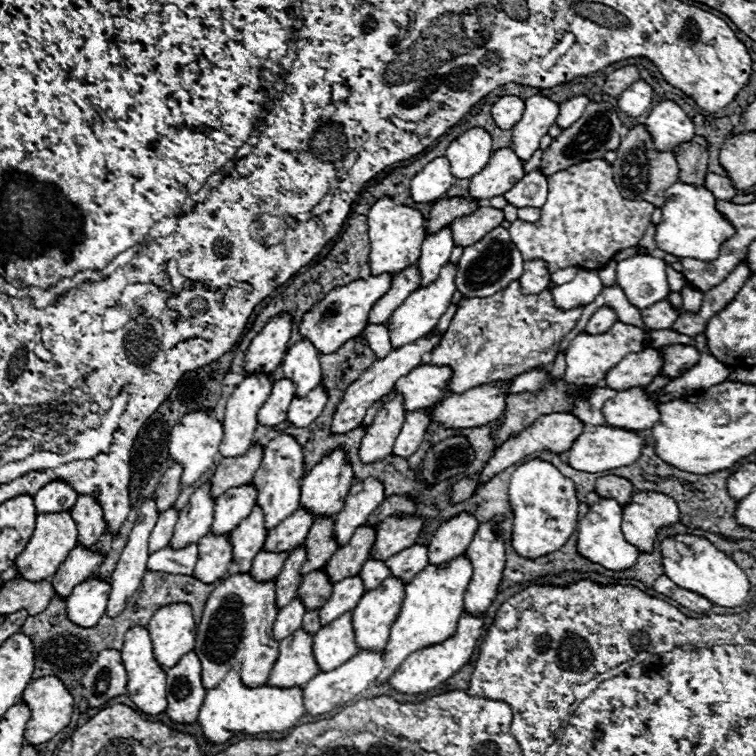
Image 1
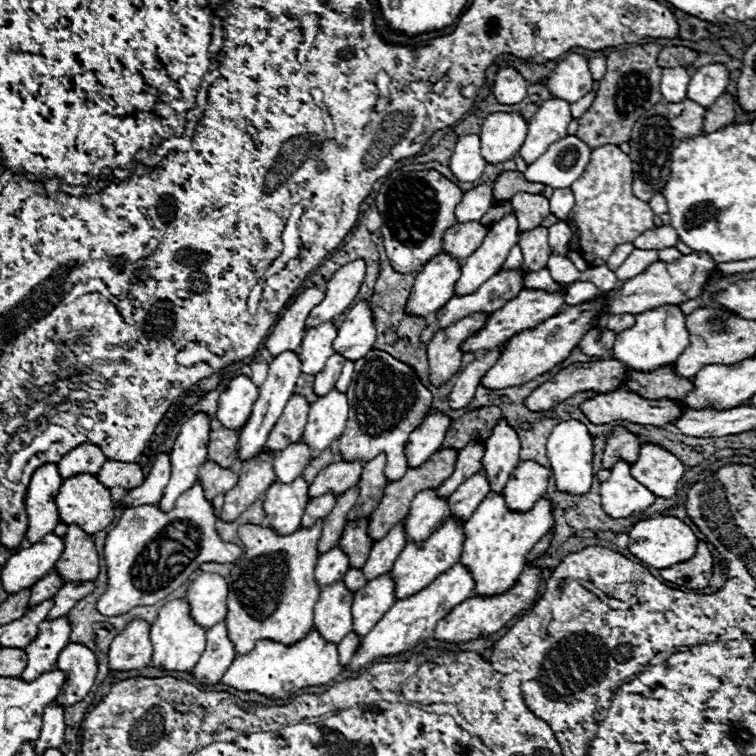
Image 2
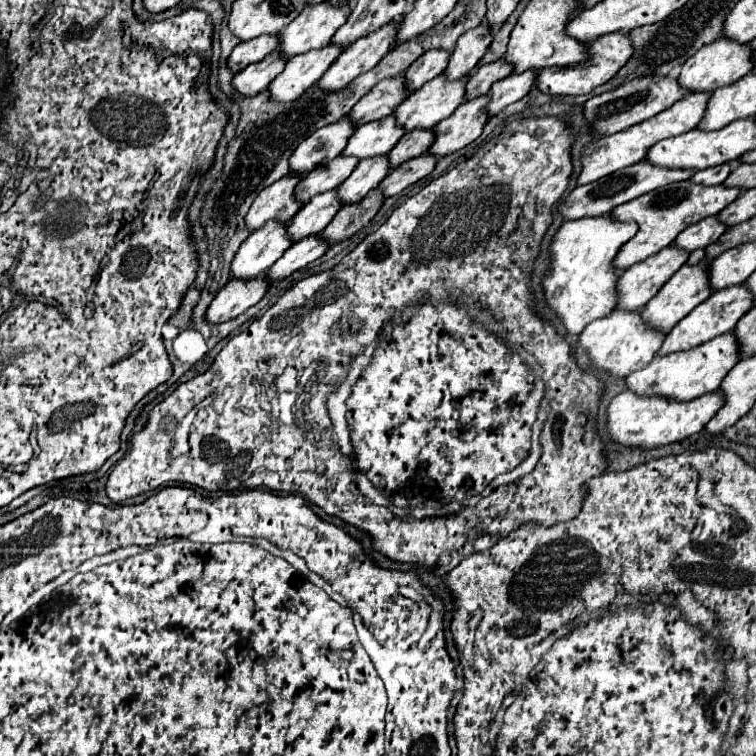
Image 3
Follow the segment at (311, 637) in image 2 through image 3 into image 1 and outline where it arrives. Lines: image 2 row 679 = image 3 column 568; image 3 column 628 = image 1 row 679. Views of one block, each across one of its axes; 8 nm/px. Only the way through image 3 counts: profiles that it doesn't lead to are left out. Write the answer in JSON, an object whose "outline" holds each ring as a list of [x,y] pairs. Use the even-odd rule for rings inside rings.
{"outline":[[[238,668],[230,670],[222,682],[208,690],[206,700],[202,702],[198,724],[202,728],[202,734],[208,742],[222,744],[230,740],[236,732],[244,734],[260,734],[260,732],[284,732],[286,728],[292,728],[304,714],[302,706],[302,688],[246,688],[240,682]]]}

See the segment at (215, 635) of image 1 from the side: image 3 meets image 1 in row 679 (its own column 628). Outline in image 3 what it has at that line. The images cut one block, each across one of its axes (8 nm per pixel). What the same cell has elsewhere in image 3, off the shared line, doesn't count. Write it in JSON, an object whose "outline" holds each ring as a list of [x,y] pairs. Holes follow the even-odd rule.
{"outline":[[[684,180],[684,182],[674,182],[664,188],[658,188],[654,192],[648,192],[644,196],[638,196],[638,200],[630,200],[626,204],[620,204],[618,208],[614,208],[610,212],[610,218],[618,220],[618,222],[632,222],[634,220],[638,224],[638,232],[634,234],[632,240],[628,240],[620,248],[612,266],[618,272],[624,272],[632,264],[642,262],[642,260],[658,254],[662,248],[672,244],[672,240],[678,236],[678,232],[682,232],[690,224],[696,224],[698,220],[704,220],[708,216],[716,216],[722,208],[726,208],[730,202],[734,202],[738,198],[738,194],[740,194],[738,188],[694,186],[692,182]]]}

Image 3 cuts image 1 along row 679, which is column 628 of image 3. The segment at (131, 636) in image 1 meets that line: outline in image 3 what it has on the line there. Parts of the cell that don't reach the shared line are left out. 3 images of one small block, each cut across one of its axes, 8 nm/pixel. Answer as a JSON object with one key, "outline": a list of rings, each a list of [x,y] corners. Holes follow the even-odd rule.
{"outline":[[[688,94],[686,98],[678,100],[668,110],[660,112],[658,116],[654,116],[650,120],[644,120],[644,122],[634,124],[634,126],[630,126],[630,128],[626,128],[622,132],[616,132],[612,136],[590,142],[588,146],[582,148],[582,154],[580,154],[582,170],[580,170],[578,178],[576,178],[576,184],[578,186],[580,184],[590,184],[590,182],[594,182],[594,180],[598,180],[602,176],[608,176],[608,174],[620,170],[620,168],[632,166],[632,164],[644,160],[648,148],[654,146],[658,140],[664,140],[664,138],[678,136],[678,134],[684,134],[688,130],[694,130],[696,124],[702,120],[708,98],[710,98],[710,94]]]}

